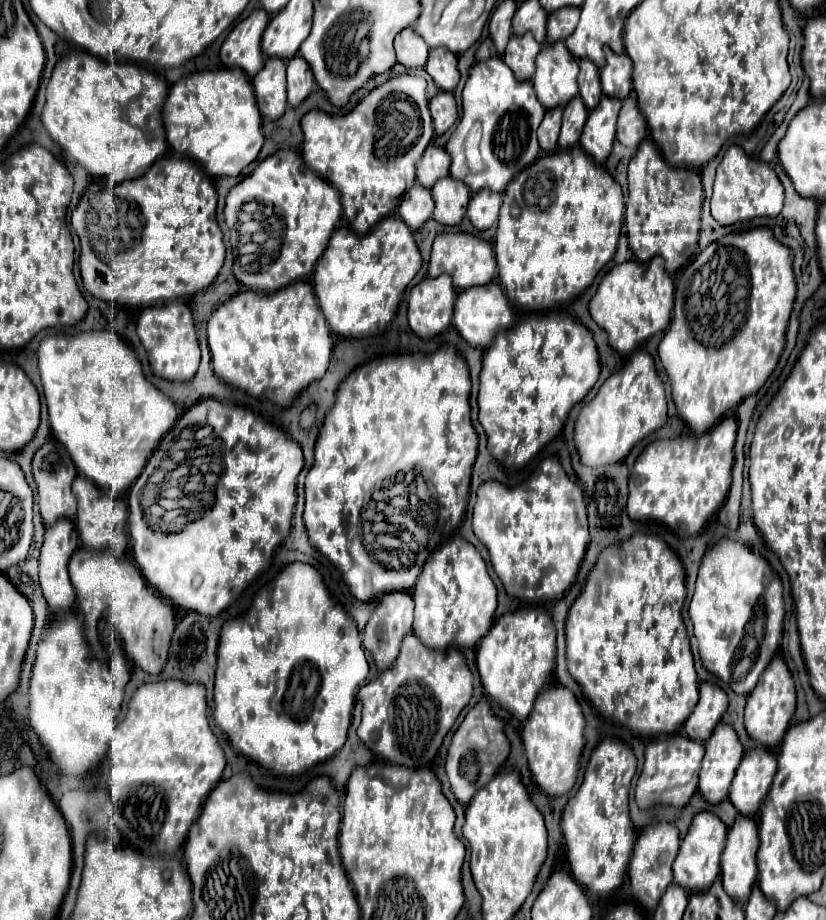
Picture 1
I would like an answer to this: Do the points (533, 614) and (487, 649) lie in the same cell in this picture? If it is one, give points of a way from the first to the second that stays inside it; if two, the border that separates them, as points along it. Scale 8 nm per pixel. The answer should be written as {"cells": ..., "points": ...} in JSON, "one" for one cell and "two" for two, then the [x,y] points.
{"cells":"one","points":[[511,634],[505,655],[492,659]]}

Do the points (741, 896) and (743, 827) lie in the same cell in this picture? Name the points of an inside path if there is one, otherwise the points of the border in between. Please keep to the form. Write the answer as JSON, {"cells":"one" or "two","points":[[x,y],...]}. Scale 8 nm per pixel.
{"cells":"one","points":[[738,863],[745,848]]}

